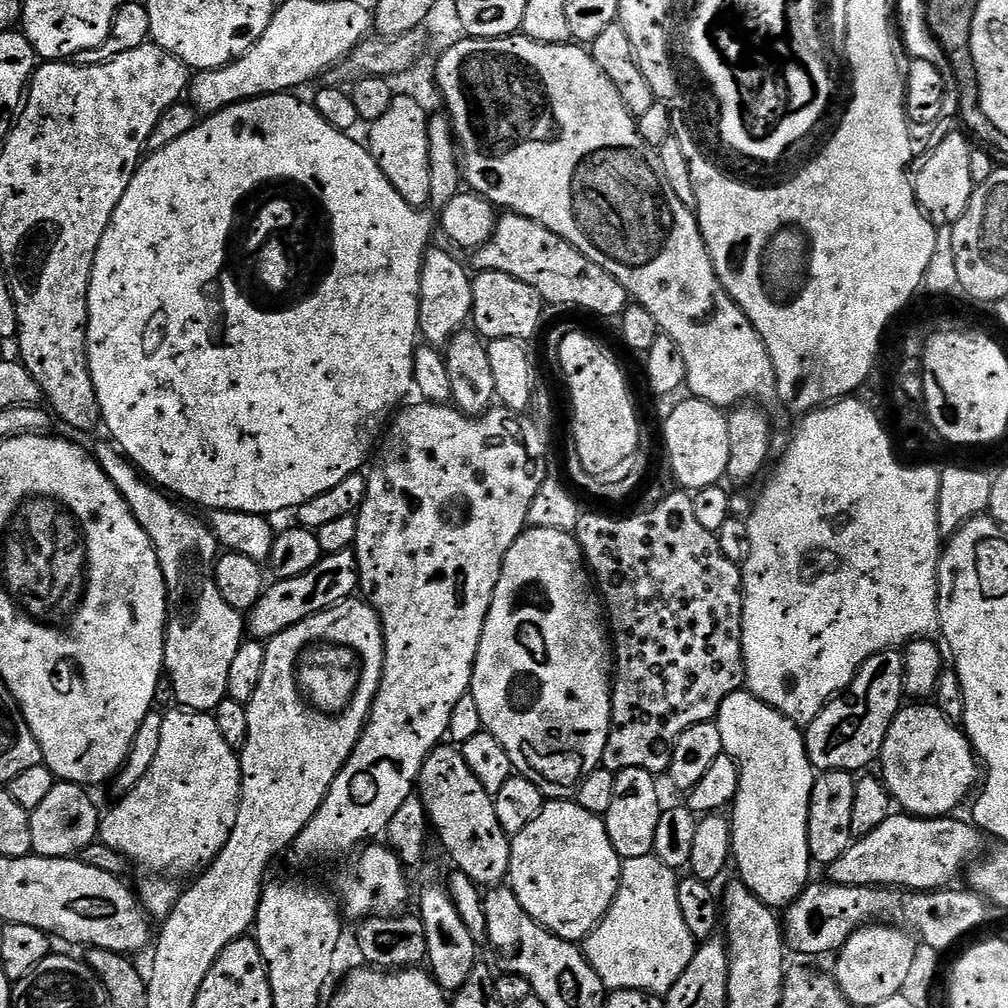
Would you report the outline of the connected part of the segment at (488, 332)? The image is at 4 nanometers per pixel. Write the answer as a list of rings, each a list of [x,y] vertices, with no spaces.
[[[476,272],[472,281],[472,293],[474,302],[471,323],[485,341],[514,338],[528,342],[539,330],[546,304],[526,282],[518,282],[518,278],[510,278],[510,274],[501,272]]]

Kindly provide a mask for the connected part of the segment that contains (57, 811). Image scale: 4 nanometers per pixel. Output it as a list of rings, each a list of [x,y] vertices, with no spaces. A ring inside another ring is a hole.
[[[57,782],[54,790],[30,813],[30,838],[32,852],[37,856],[62,858],[75,857],[83,848],[90,846],[100,835],[102,812],[96,809],[87,787],[82,784]]]

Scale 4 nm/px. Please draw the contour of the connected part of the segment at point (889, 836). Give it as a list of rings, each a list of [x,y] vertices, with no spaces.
[[[911,814],[890,815],[886,818],[886,822],[882,822],[882,826],[870,830],[870,834],[853,839],[851,846],[846,850],[846,854],[842,854],[842,858],[838,858],[838,862],[827,865],[827,879],[831,883],[842,886],[866,886],[867,888],[883,886],[914,892],[935,892],[947,889],[951,885],[948,883],[960,871],[963,873],[981,855],[982,833],[980,829],[967,819],[964,819],[965,821],[952,819],[956,818],[951,815],[939,818],[925,818]]]

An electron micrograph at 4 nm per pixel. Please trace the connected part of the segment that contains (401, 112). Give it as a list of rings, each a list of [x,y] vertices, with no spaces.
[[[393,95],[390,110],[382,118],[371,121],[366,147],[378,162],[382,174],[410,202],[410,206],[424,208],[430,196],[430,138],[428,137],[430,112],[418,106],[412,96]]]

